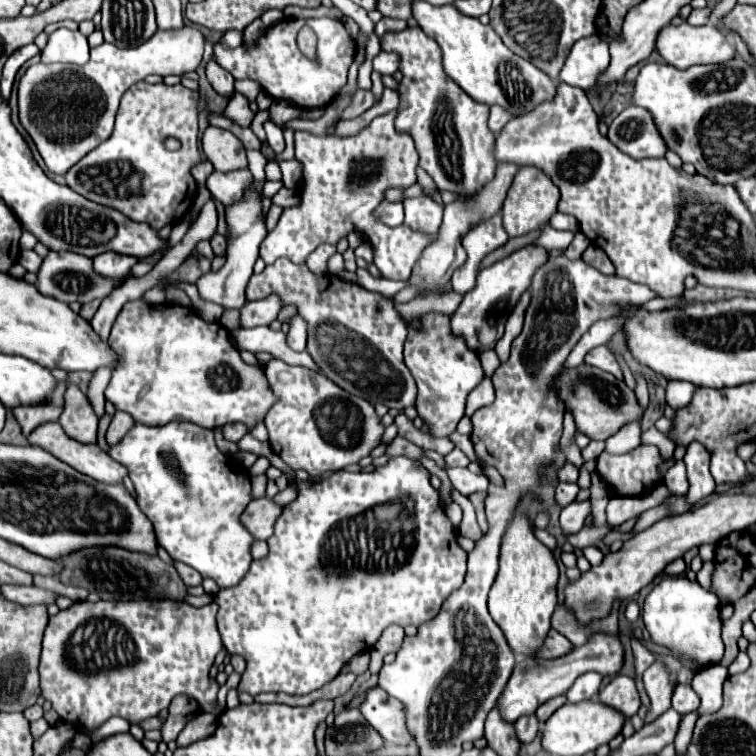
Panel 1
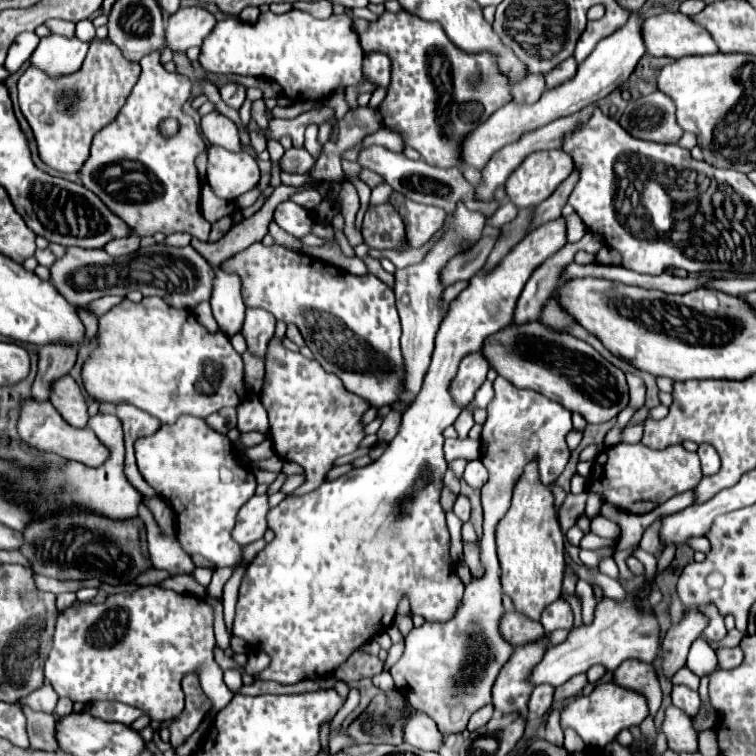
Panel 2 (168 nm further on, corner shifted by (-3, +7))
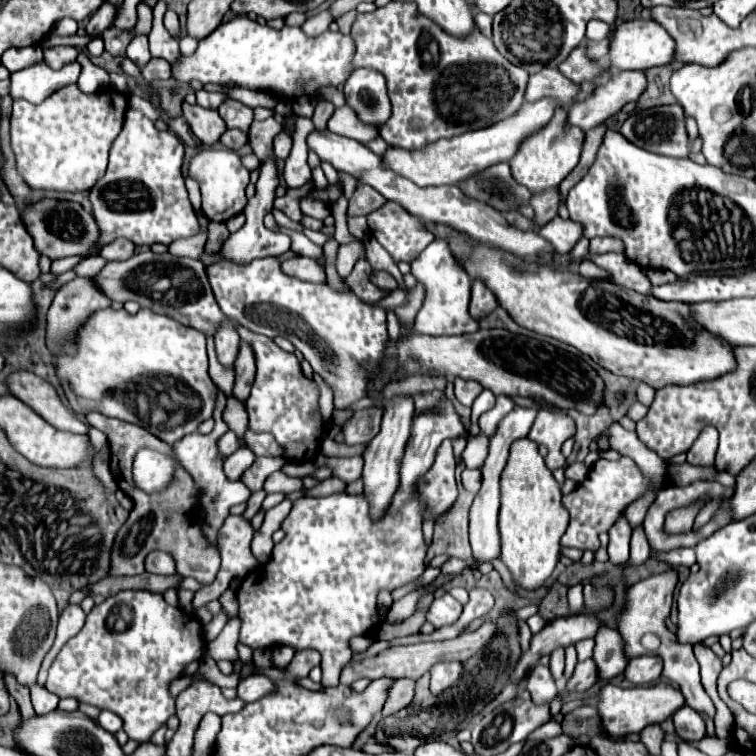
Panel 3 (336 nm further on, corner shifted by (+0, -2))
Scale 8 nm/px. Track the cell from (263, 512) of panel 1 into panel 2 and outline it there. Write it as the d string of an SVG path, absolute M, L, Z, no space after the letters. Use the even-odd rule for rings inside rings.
M255 494L249 502L243 504L243 508L237 514L233 538L245 546L255 540L261 540L263 534L267 532L267 512L269 512L267 496Z

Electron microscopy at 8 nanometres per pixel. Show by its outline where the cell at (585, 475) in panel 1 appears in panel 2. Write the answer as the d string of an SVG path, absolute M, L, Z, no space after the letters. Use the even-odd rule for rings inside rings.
M589 495L586 501L585 514L591 519L601 513L602 504L597 495Z

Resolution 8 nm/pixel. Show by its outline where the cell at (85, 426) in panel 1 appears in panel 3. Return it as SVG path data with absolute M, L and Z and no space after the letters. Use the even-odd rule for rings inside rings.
M20 369L10 373L6 377L6 385L14 397L26 403L52 427L70 433L80 433L80 435L88 433L88 425L82 423L76 417L76 413L72 413L72 409L60 401L56 389L42 377L34 375L32 371Z

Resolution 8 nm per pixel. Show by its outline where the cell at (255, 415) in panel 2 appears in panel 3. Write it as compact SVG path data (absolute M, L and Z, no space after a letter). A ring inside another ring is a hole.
M246 431L244 435L248 447L256 453L256 455L264 455L264 457L282 457L282 447L274 441L272 435L268 433L254 433L254 431Z

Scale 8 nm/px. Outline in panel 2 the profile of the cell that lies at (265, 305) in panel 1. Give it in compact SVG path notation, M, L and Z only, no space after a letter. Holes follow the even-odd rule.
M247 308L241 334L245 336L247 348L253 354L265 358L267 344L273 338L273 332L275 332L275 320L273 316L269 316L269 312L265 312L263 308Z

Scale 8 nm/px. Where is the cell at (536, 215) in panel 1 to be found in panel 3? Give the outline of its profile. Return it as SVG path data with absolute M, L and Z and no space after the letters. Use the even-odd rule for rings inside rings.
M560 107L554 111L550 125L546 125L546 129L538 129L534 137L526 137L526 141L522 143L522 149L518 149L514 159L510 159L512 175L518 183L526 185L532 193L558 187L562 179L578 165L582 145L584 145L582 129L574 129L574 125L566 123L566 109Z

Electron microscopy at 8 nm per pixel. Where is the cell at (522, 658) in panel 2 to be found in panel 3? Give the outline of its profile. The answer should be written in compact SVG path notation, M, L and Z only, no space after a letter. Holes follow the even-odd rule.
M584 613L566 617L566 619L558 619L550 625L546 625L540 633L536 633L532 637L530 651L522 653L518 665L512 673L512 681L524 681L524 677L532 669L532 665L536 665L542 655L550 655L558 647L574 645L580 639L594 637L596 631L600 629L600 625L602 625L602 619L598 619L596 615L584 615Z

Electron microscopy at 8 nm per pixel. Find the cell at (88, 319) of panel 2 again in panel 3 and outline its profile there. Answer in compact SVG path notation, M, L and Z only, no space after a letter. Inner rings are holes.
M76 277L74 281L64 283L58 289L58 293L48 309L48 333L46 333L48 349L52 353L58 353L58 351L70 353L70 349L74 349L72 335L82 325L82 321L86 321L86 317L90 313L94 313L96 309L106 309L110 305L112 305L112 301L108 297L102 297L102 293L98 293L98 289L94 289L94 281L90 281L88 277Z

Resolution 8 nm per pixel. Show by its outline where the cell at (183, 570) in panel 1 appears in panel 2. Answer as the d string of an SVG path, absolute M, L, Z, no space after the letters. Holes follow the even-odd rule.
M141 504L139 506L139 518L145 522L147 532L149 532L149 552L151 552L151 562L155 568L159 570L167 570L171 576L179 576L179 574L191 574L195 570L195 564L191 560L191 556L187 556L181 546L177 544L177 540L173 540L175 536L163 536L151 516L151 512Z

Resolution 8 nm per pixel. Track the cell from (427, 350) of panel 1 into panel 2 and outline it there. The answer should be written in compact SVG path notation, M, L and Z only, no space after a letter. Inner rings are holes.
M481 352L467 354L461 360L457 376L453 378L453 384L449 384L449 394L453 396L455 404L465 408L473 400L477 388L485 382L487 370L489 370L489 364Z

